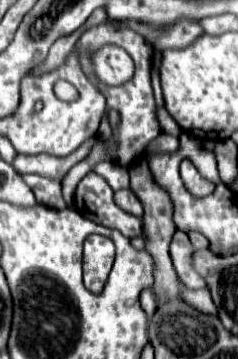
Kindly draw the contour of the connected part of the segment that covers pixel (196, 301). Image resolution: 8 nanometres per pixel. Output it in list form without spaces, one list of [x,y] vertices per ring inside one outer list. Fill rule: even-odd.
[[[185,288],[183,292],[183,300],[189,302],[193,308],[201,308],[203,312],[209,312],[209,314],[217,314],[215,310],[215,304],[211,300],[211,294],[209,294],[209,288],[201,288],[201,290],[189,290]]]

